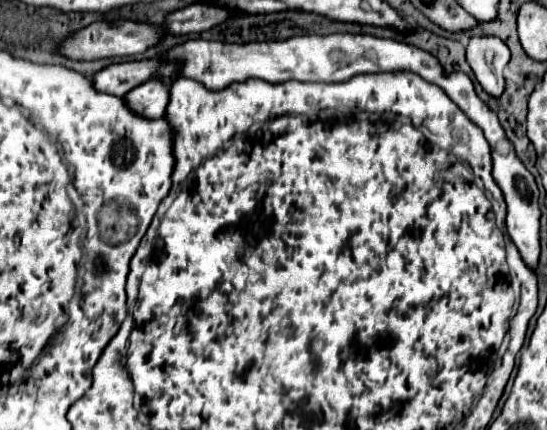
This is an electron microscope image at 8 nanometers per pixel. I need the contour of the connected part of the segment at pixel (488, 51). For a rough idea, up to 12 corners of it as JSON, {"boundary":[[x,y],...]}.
{"boundary":[[472,36],[466,58],[490,96],[504,92],[510,50]]}

